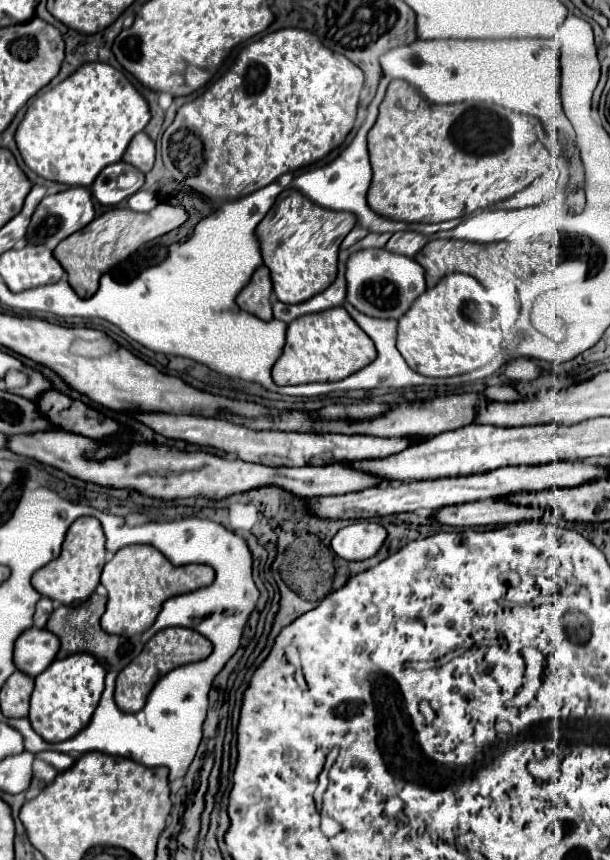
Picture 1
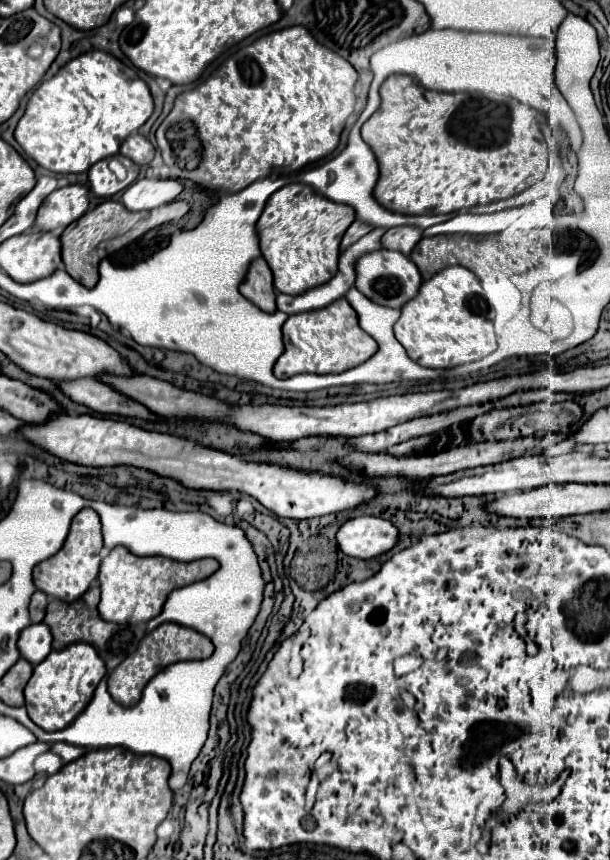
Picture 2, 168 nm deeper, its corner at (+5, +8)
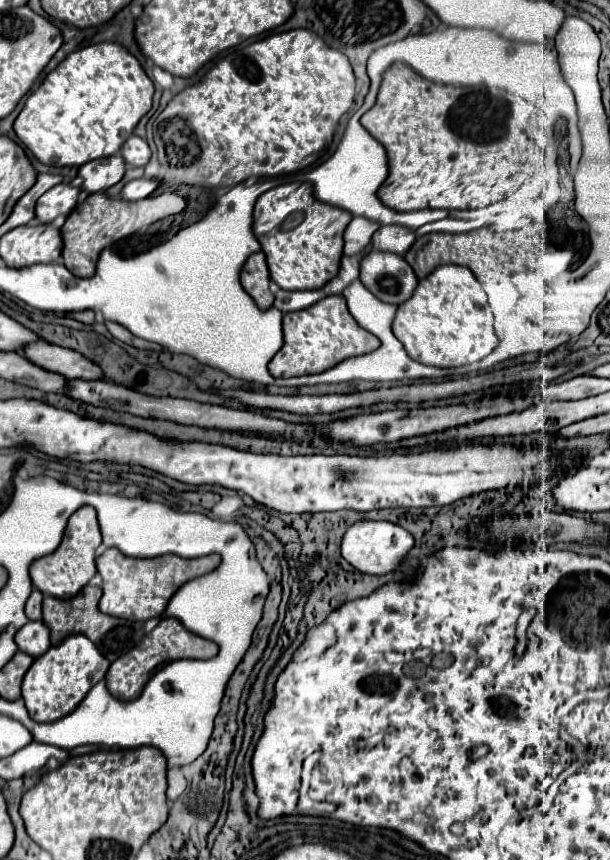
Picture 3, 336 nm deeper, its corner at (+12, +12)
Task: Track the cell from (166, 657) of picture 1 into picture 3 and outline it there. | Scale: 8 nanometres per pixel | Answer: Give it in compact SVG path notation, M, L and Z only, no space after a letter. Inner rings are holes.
M163 617L159 621L159 625L143 637L139 647L131 649L127 655L123 655L111 663L111 667L105 675L107 689L117 699L137 699L157 667L161 667L169 661L177 661L177 659L211 659L217 655L217 651L219 651L217 643L207 641L207 639L187 631L179 619Z

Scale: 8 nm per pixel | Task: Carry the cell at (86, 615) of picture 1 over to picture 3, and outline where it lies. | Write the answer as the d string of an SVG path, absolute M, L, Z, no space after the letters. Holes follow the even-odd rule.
M87 585L71 601L61 601L57 597L45 597L43 599L43 623L51 629L51 645L59 645L65 637L69 637L73 633L83 633L83 635L87 635L97 645L101 655L105 655L109 661L115 661L117 657L121 657L127 651L131 651L143 639L143 635L145 635L143 623L135 623L135 621L127 621L127 619L117 619L117 617L101 613L99 607L97 607L101 595L103 595L101 587Z

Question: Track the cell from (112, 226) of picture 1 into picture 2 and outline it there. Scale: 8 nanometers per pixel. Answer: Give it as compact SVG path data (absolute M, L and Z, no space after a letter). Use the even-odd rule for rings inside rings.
M102 201L98 207L82 215L82 219L70 223L64 233L60 235L62 243L62 261L66 265L66 273L70 273L80 285L92 289L98 283L98 263L108 257L110 253L122 249L124 245L132 243L134 239L142 237L146 231L168 223L168 221L178 221L188 213L188 203L184 201L172 201L166 205L160 205L150 211L138 211L132 213L128 211L122 203L118 201Z

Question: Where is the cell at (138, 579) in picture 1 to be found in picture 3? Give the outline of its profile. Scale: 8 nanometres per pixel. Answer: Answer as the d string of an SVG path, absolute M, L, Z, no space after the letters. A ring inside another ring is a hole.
M107 549L97 557L97 571L103 577L103 597L99 601L99 609L103 613L121 617L147 621L153 617L161 617L173 593L187 581L211 573L221 563L221 555L207 555L197 559L183 559L179 555L163 555L153 559L135 559L123 555L119 549Z

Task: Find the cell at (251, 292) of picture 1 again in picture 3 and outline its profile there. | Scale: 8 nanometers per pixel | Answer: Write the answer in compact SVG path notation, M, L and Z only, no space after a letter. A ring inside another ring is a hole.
M263 251L253 253L247 259L245 267L241 269L241 285L255 299L259 309L269 309L273 305L275 295L271 293L269 283L271 279L269 279L267 263L265 263L265 253Z

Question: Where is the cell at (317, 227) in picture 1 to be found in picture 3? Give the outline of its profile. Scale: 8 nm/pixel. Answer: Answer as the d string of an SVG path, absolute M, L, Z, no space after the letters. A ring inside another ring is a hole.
M287 183L263 193L255 205L253 233L267 255L271 279L281 289L319 289L339 271L343 231L353 215L313 195L311 183Z

